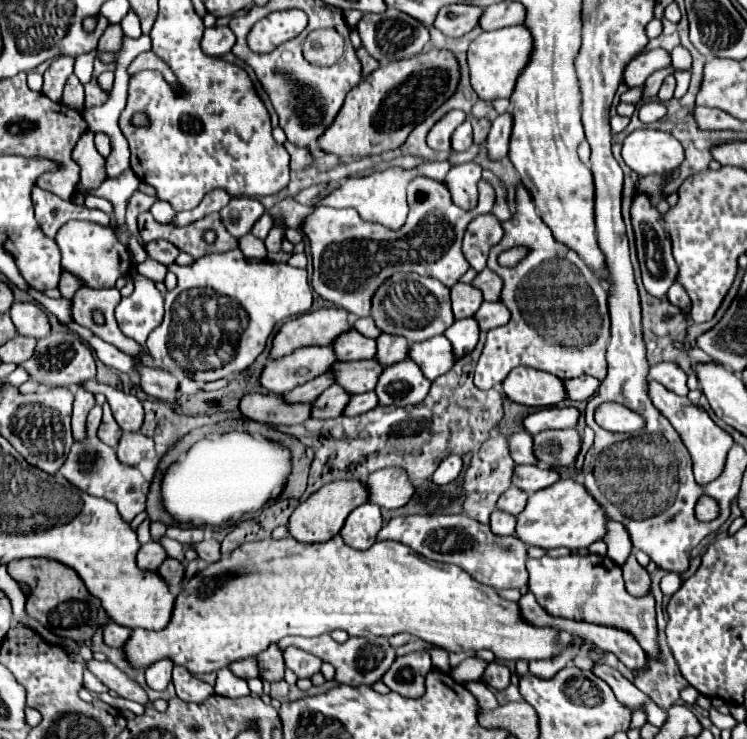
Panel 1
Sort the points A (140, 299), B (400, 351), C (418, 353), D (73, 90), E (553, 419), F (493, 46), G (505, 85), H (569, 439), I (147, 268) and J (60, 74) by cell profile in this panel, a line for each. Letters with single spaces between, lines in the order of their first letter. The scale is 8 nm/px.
A
B
C
D
E
F G
H
I
J

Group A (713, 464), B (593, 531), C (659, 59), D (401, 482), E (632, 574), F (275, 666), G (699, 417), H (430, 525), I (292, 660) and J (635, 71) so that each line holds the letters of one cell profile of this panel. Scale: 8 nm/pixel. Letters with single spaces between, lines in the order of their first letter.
A G
B
C J
D
E
F
H
I

